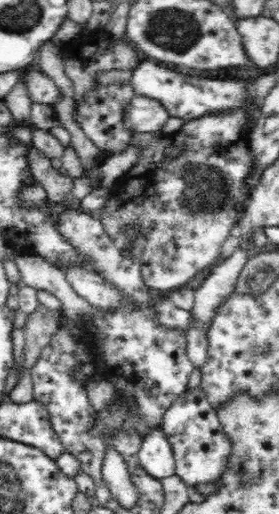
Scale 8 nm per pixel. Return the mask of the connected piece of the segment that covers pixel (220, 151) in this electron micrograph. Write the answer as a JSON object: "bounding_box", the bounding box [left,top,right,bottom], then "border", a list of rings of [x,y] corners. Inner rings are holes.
{"bounding_box":[99,107,251,291],"border":[[[240,107],[233,111],[232,108],[227,108],[226,111],[221,112],[206,112],[199,118],[188,120],[186,124],[175,134],[168,134],[163,139],[159,138],[159,132],[155,133],[139,133],[135,132],[135,137],[132,139],[130,146],[136,146],[141,149],[141,156],[137,160],[137,164],[133,164],[124,175],[122,175],[116,182],[113,188],[112,200],[105,204],[105,207],[99,210],[99,220],[103,223],[106,233],[114,236],[120,226],[123,225],[137,225],[144,231],[146,244],[143,252],[140,254],[141,274],[147,288],[152,291],[158,290],[176,290],[183,288],[183,284],[187,284],[197,272],[201,272],[203,268],[215,264],[215,260],[221,256],[221,248],[223,242],[227,240],[231,229],[234,228],[234,214],[235,204],[244,197],[243,183],[246,181],[246,176],[250,174],[250,148],[249,148],[249,133],[251,128],[245,126],[248,115],[245,108]]]}

